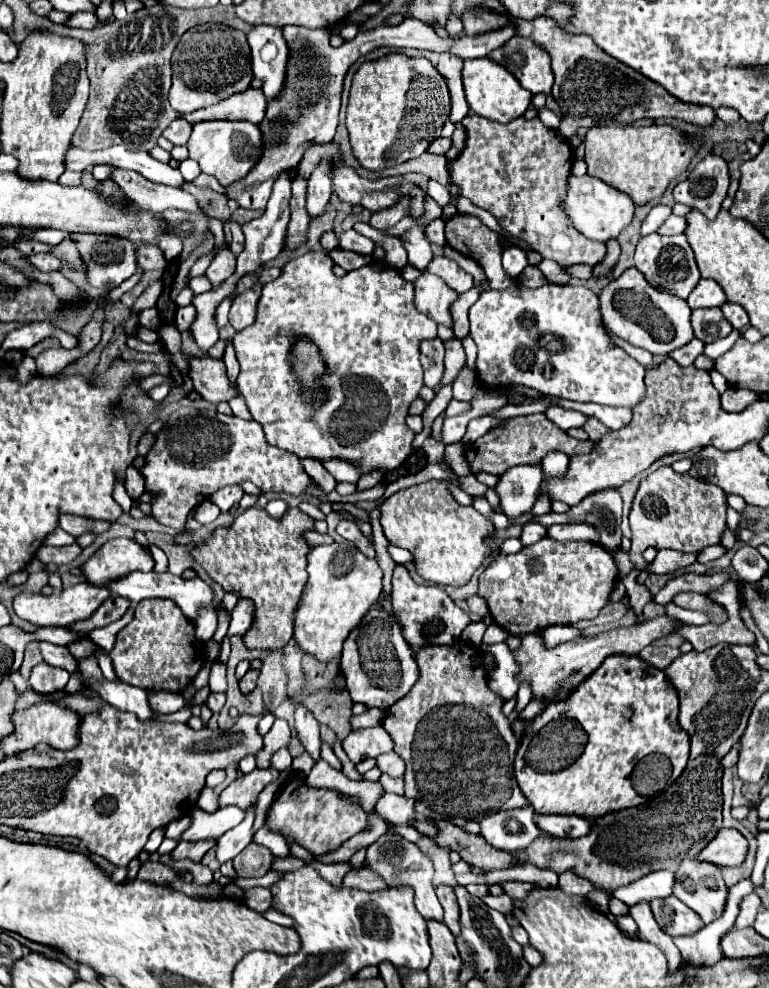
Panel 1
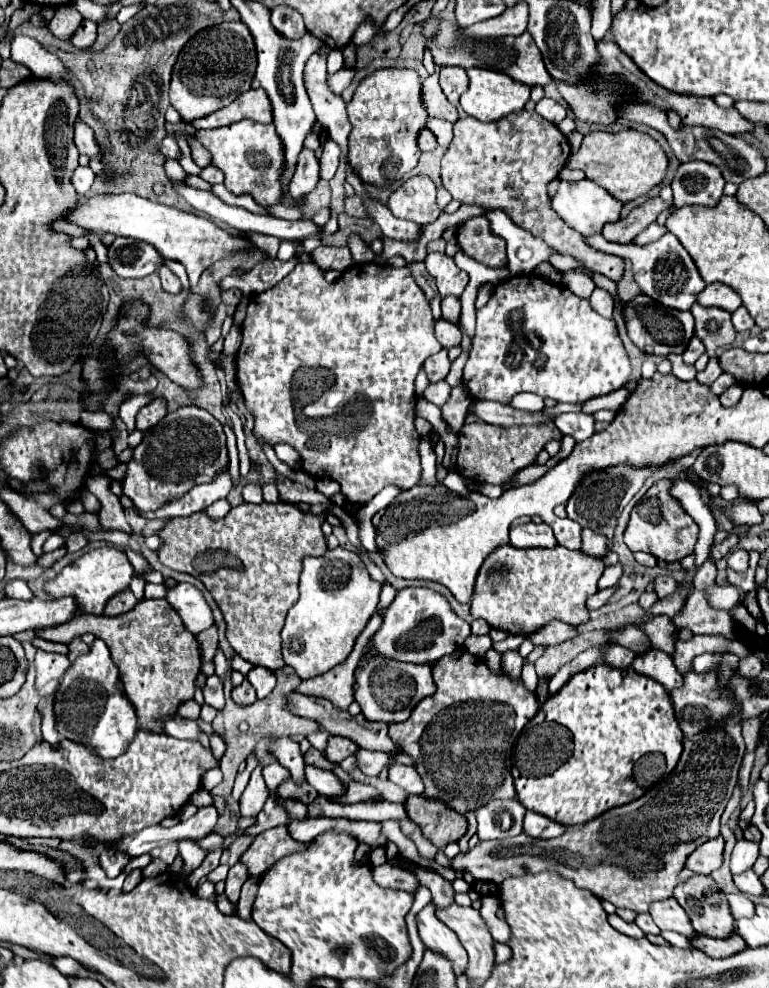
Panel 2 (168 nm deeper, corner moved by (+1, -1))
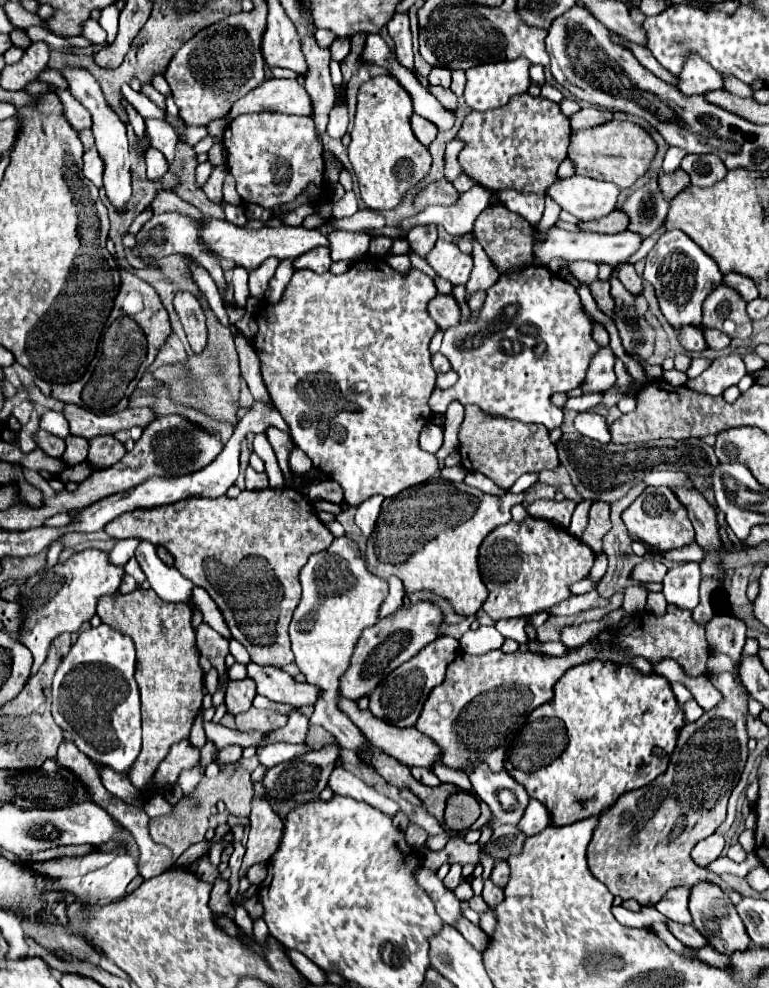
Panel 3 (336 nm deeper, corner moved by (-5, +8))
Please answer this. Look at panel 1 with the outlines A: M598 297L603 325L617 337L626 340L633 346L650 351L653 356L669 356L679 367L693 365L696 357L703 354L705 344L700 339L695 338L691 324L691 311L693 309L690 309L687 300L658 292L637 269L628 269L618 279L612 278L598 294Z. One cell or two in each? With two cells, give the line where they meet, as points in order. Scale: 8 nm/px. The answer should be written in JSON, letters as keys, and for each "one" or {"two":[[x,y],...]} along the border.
{"A":{"two":[[694,338],[675,348],[669,355]]}}

